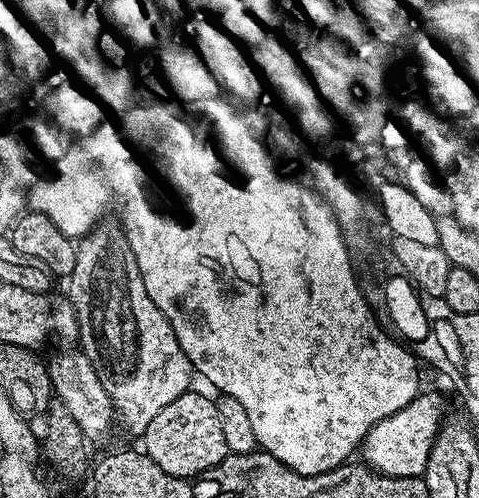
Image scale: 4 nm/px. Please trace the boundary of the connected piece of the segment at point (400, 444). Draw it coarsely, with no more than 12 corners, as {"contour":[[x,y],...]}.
{"contour":[[418,393],[379,420],[359,447],[364,465],[419,478],[443,413]]}

